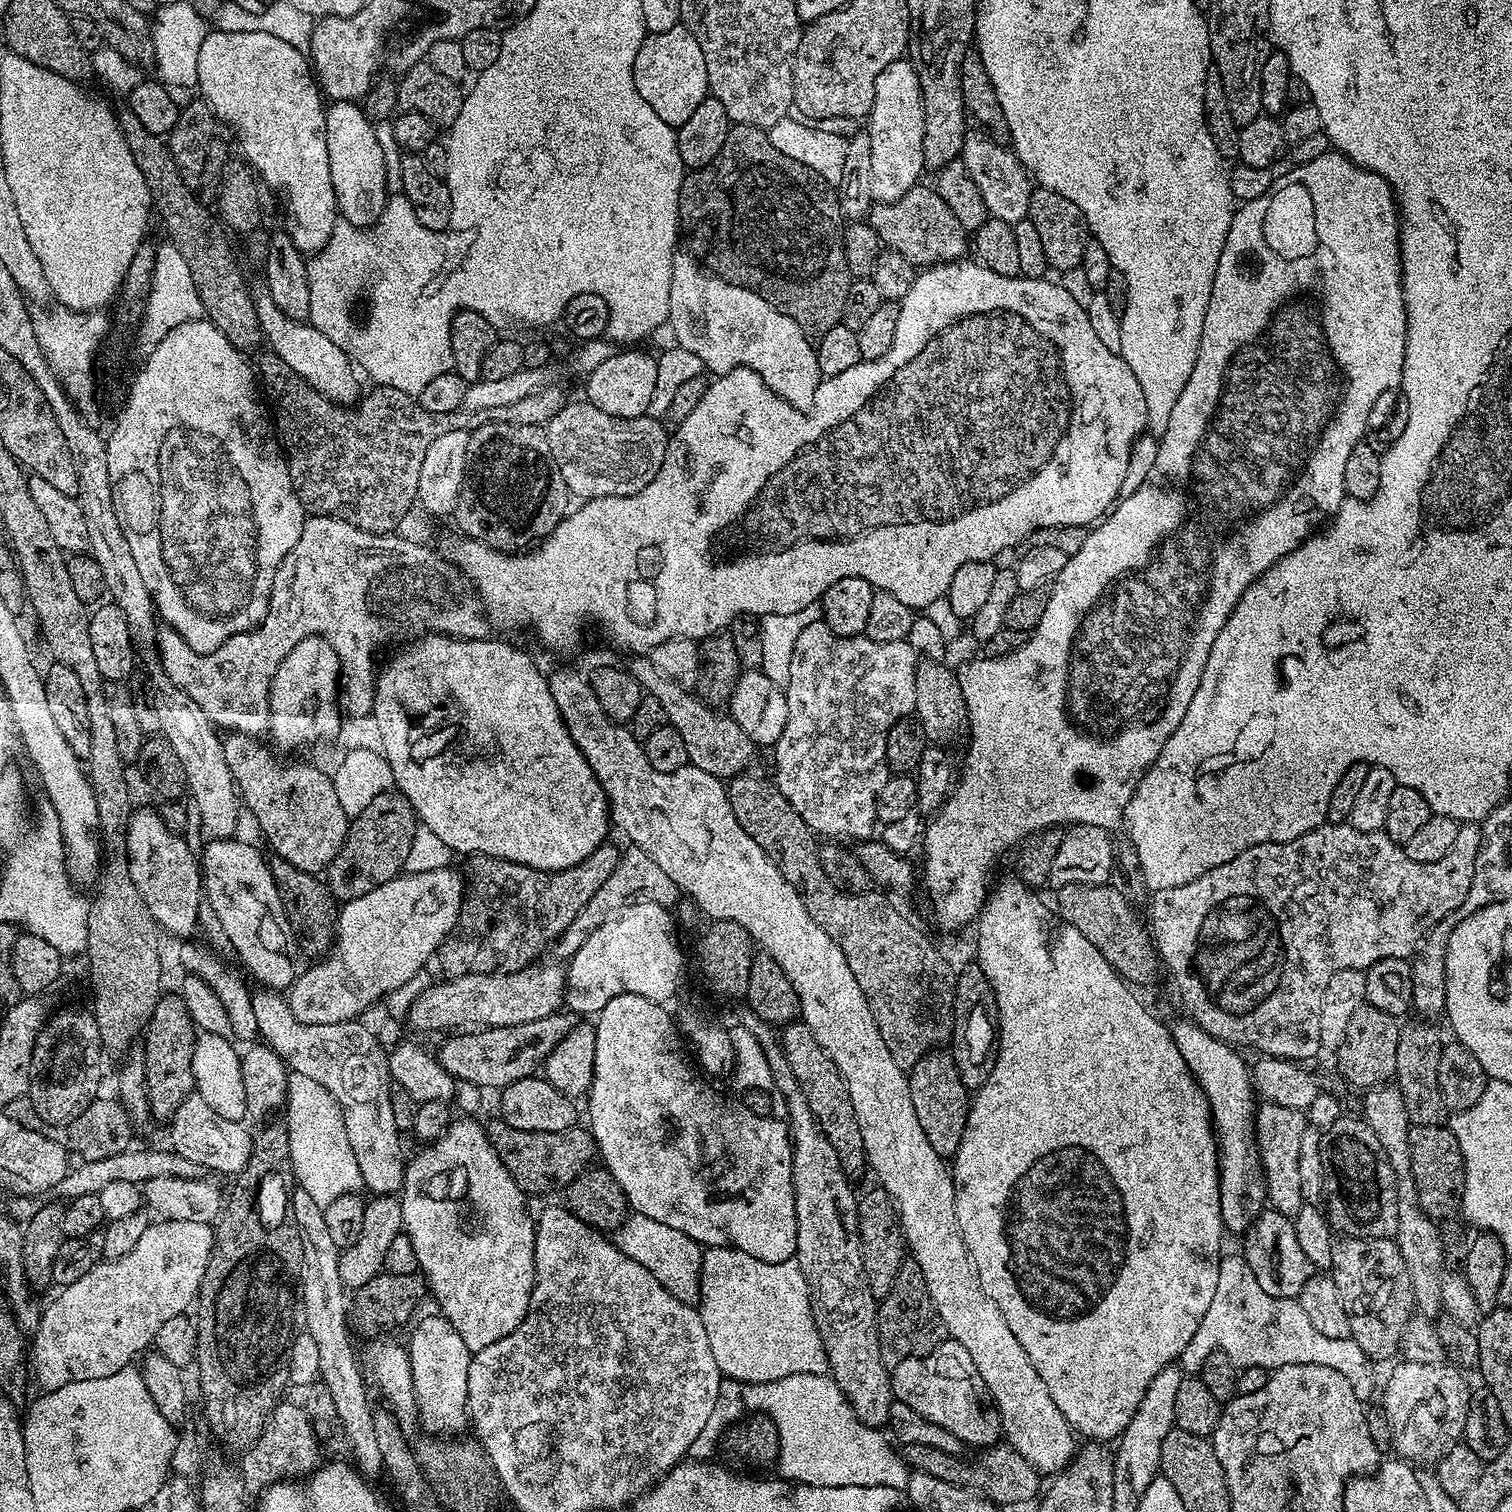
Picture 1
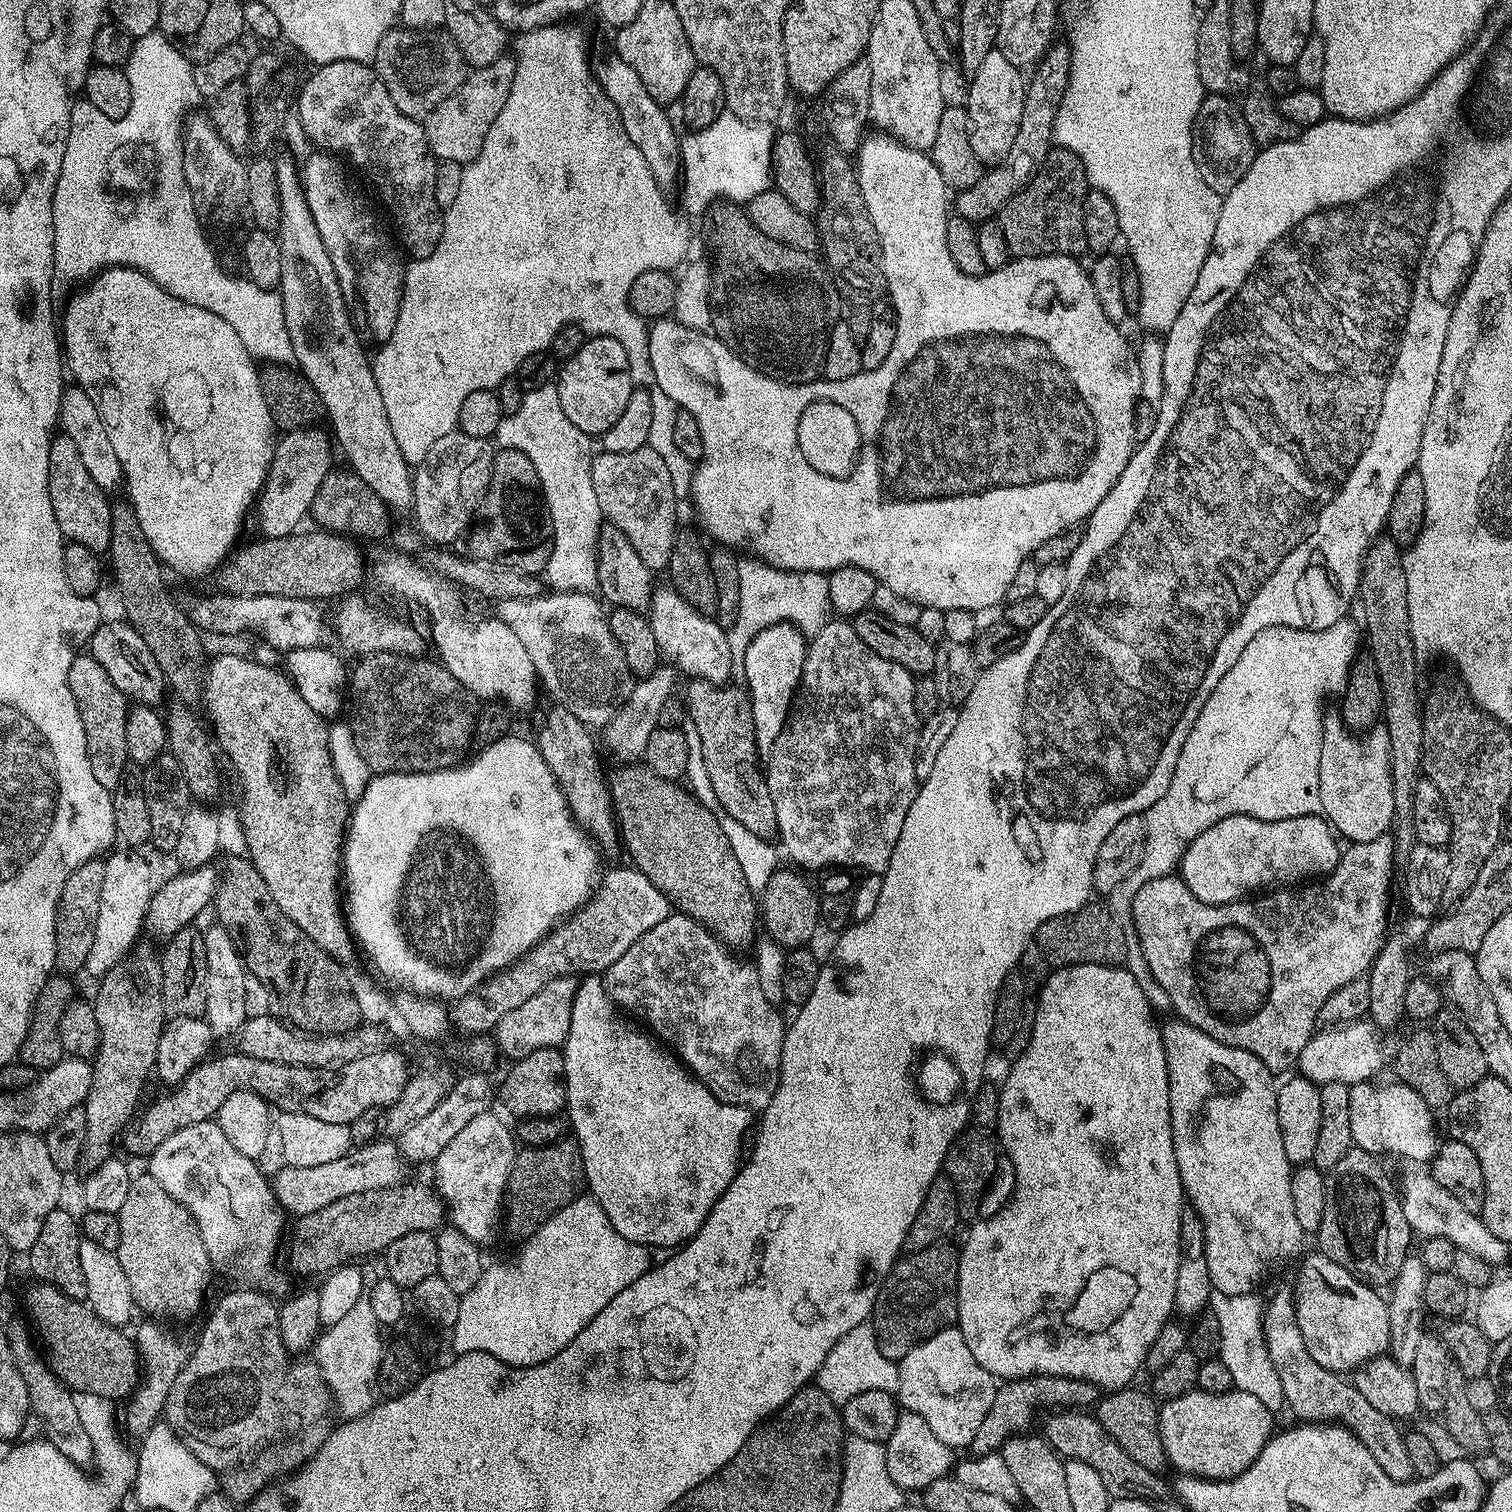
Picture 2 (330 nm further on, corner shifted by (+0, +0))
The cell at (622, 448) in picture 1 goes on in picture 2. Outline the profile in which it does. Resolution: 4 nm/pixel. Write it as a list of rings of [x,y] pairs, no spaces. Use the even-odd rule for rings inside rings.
[[[647,446],[630,450],[630,454],[614,454],[600,450],[592,457],[592,478],[603,519],[618,526],[618,530],[622,530],[622,534],[630,538],[630,546],[638,550],[638,558],[646,562],[649,572],[663,573],[670,562],[674,538],[678,531],[678,497],[674,494],[674,486],[670,486],[666,462],[662,462],[660,455]]]

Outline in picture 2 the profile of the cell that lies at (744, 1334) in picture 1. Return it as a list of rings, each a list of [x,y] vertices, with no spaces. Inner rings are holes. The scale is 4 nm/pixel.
[[[865,1322],[854,1326],[850,1334],[846,1334],[826,1354],[826,1362],[822,1362],[818,1373],[818,1386],[833,1400],[837,1406],[843,1406],[854,1394],[862,1394],[862,1390],[886,1390],[895,1394],[898,1390],[897,1361],[886,1358],[882,1350],[878,1350],[876,1335],[871,1323]]]

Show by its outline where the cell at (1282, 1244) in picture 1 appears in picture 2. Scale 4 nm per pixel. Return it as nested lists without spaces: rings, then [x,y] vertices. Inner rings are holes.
[[[1323,1254],[1308,1257],[1296,1276],[1294,1299],[1296,1302],[1296,1321],[1298,1330],[1302,1330],[1302,1338],[1306,1342],[1306,1350],[1310,1350],[1310,1358],[1331,1372],[1341,1374],[1355,1373],[1357,1368],[1363,1368],[1370,1360],[1388,1352],[1390,1342],[1390,1314],[1388,1301],[1379,1296],[1375,1287],[1356,1280],[1338,1262],[1330,1262]]]

